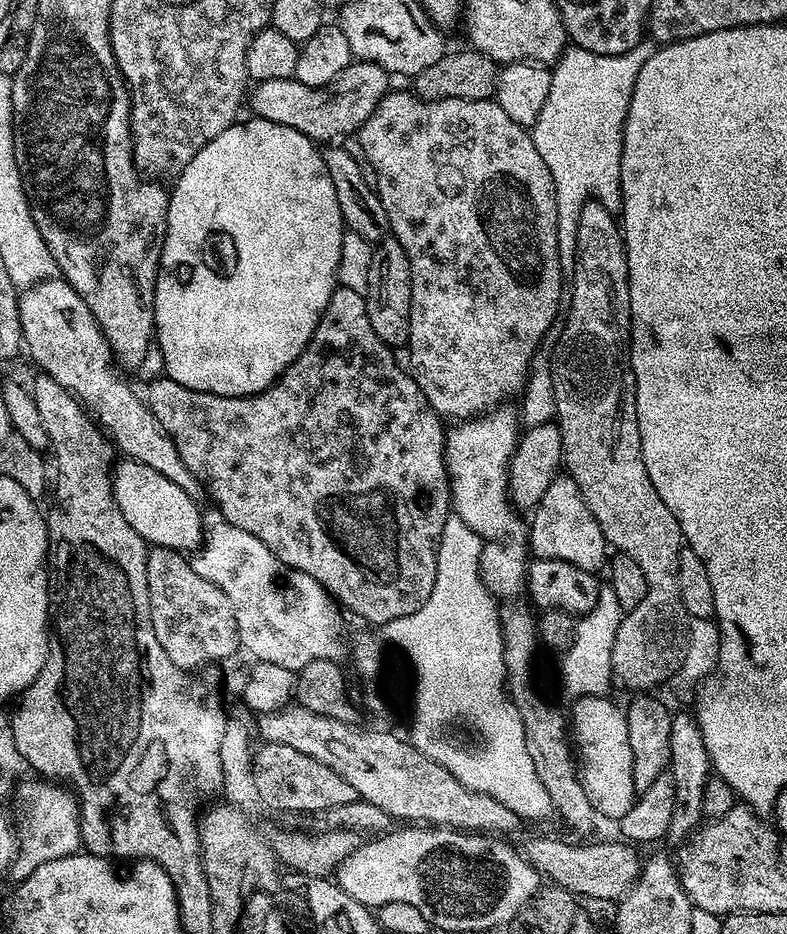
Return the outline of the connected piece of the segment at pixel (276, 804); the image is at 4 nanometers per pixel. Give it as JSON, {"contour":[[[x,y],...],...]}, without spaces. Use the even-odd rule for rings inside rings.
{"contour":[[[265,743],[262,748],[256,748],[252,757],[255,785],[261,794],[261,802],[265,809],[273,808],[276,812],[317,812],[323,814],[332,808],[346,806],[358,800],[356,792],[349,782],[336,774],[330,767],[324,766],[308,754],[302,754],[291,746]]]}

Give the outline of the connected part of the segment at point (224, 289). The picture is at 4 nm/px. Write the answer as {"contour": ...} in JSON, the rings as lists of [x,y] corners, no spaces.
{"contour":[[[248,118],[245,124],[243,122],[231,124],[229,128],[222,130],[222,134],[218,134],[218,138],[214,138],[214,142],[210,142],[202,150],[198,150],[194,162],[190,162],[190,166],[186,166],[186,170],[175,181],[177,184],[173,187],[171,186],[168,198],[168,223],[162,237],[160,269],[156,275],[156,326],[154,329],[154,340],[164,359],[164,371],[167,379],[177,380],[182,386],[193,388],[199,392],[213,392],[219,396],[252,396],[255,392],[264,392],[268,388],[271,388],[280,379],[281,374],[300,357],[302,350],[310,342],[310,338],[314,334],[314,330],[326,310],[326,302],[330,302],[332,291],[338,287],[336,271],[338,270],[340,255],[342,254],[342,238],[346,231],[342,212],[338,206],[337,195],[334,192],[334,184],[330,182],[330,175],[327,173],[322,155],[318,150],[316,152],[316,148],[317,145],[313,141],[290,126],[282,126],[278,122],[270,122],[269,120],[259,118]]]}

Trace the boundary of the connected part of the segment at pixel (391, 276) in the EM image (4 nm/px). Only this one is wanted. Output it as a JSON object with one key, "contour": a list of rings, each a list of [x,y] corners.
{"contour":[[[385,238],[372,250],[370,262],[370,282],[364,293],[366,314],[370,318],[370,326],[374,326],[374,334],[382,338],[382,342],[393,350],[403,349],[408,343],[410,334],[410,306],[412,305],[412,271],[410,258],[406,258],[406,250],[395,238]]]}

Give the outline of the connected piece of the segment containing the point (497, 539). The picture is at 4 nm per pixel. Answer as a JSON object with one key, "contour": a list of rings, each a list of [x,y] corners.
{"contour":[[[508,406],[493,408],[487,414],[481,414],[473,419],[457,423],[447,429],[444,438],[444,465],[448,468],[450,481],[450,508],[451,511],[474,534],[480,537],[480,577],[488,591],[497,601],[512,600],[521,595],[526,584],[526,567],[530,562],[530,545],[528,543],[528,528],[520,521],[521,513],[514,507],[508,495],[508,463],[516,449],[518,439],[518,416]]]}

